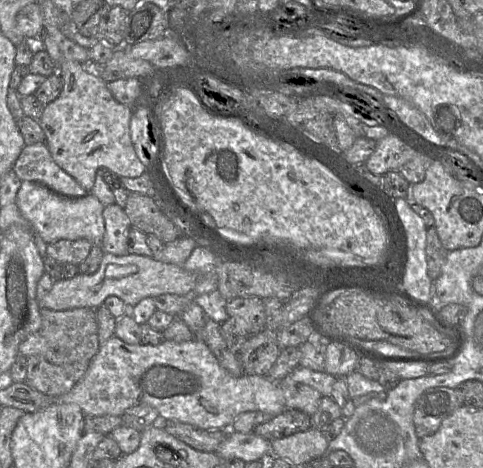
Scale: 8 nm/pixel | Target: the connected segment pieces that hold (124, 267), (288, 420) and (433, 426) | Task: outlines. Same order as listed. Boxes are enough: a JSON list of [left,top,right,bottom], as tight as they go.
[[39,253,196,311],[253,409,311,441],[413,386,461,439]]

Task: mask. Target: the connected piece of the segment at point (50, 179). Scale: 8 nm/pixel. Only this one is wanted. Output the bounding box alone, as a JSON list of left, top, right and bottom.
[13,142,89,198]

